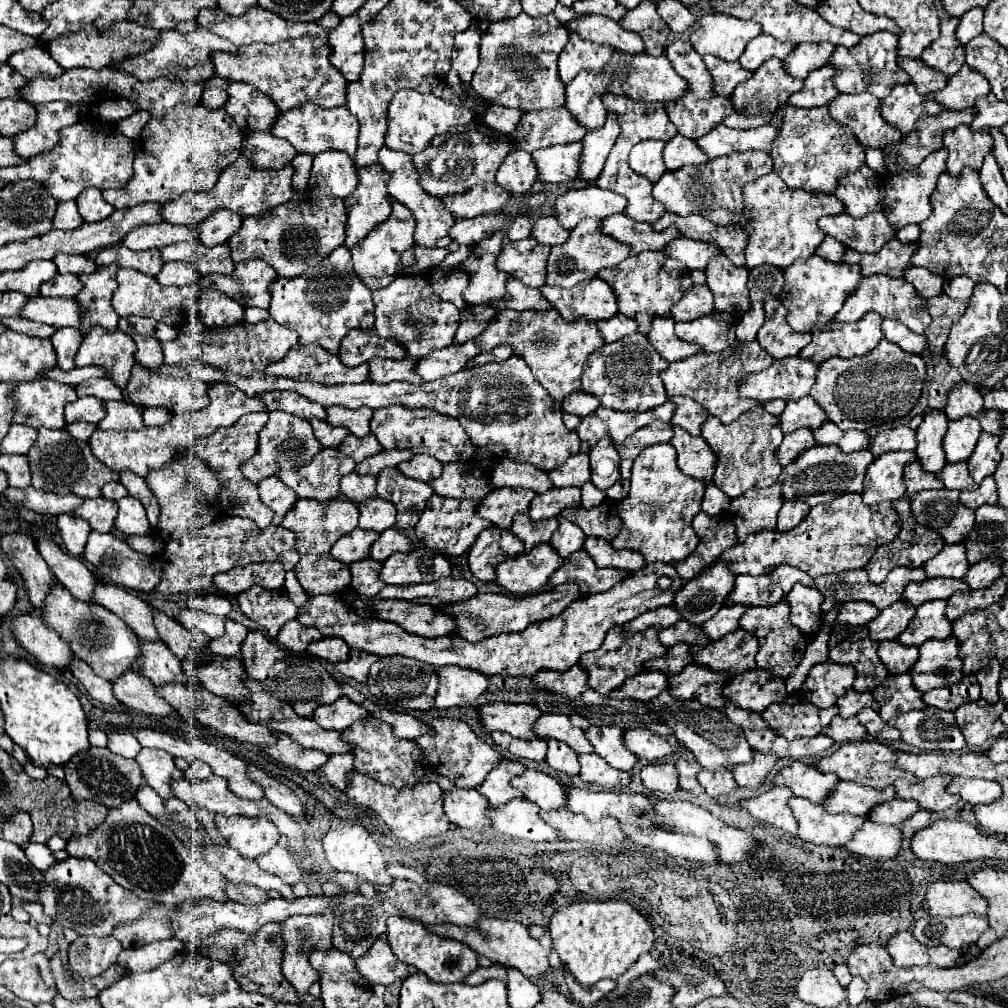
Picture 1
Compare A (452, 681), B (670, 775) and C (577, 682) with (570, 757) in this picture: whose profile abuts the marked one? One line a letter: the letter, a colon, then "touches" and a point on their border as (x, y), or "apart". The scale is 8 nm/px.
A: apart
B: apart
C: apart

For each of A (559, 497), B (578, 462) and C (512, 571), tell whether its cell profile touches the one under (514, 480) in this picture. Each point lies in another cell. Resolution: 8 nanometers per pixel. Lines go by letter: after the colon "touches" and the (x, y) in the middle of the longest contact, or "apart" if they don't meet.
A: touches (545, 491)
B: touches (549, 479)
C: apart

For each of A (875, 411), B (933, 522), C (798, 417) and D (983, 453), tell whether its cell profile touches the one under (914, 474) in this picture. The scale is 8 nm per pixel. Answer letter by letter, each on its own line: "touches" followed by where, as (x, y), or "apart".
A: apart
B: touches (924, 489)
C: apart
D: apart

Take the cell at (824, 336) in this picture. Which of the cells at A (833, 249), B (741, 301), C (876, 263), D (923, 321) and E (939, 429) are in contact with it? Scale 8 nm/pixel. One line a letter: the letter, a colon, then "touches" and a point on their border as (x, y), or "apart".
A: apart
B: apart
C: apart
D: touches (850, 322)
E: apart

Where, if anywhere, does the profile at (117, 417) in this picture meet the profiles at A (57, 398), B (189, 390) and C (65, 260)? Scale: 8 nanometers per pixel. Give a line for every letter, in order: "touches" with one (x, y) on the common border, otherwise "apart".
A: apart
B: touches (136, 404)
C: apart

